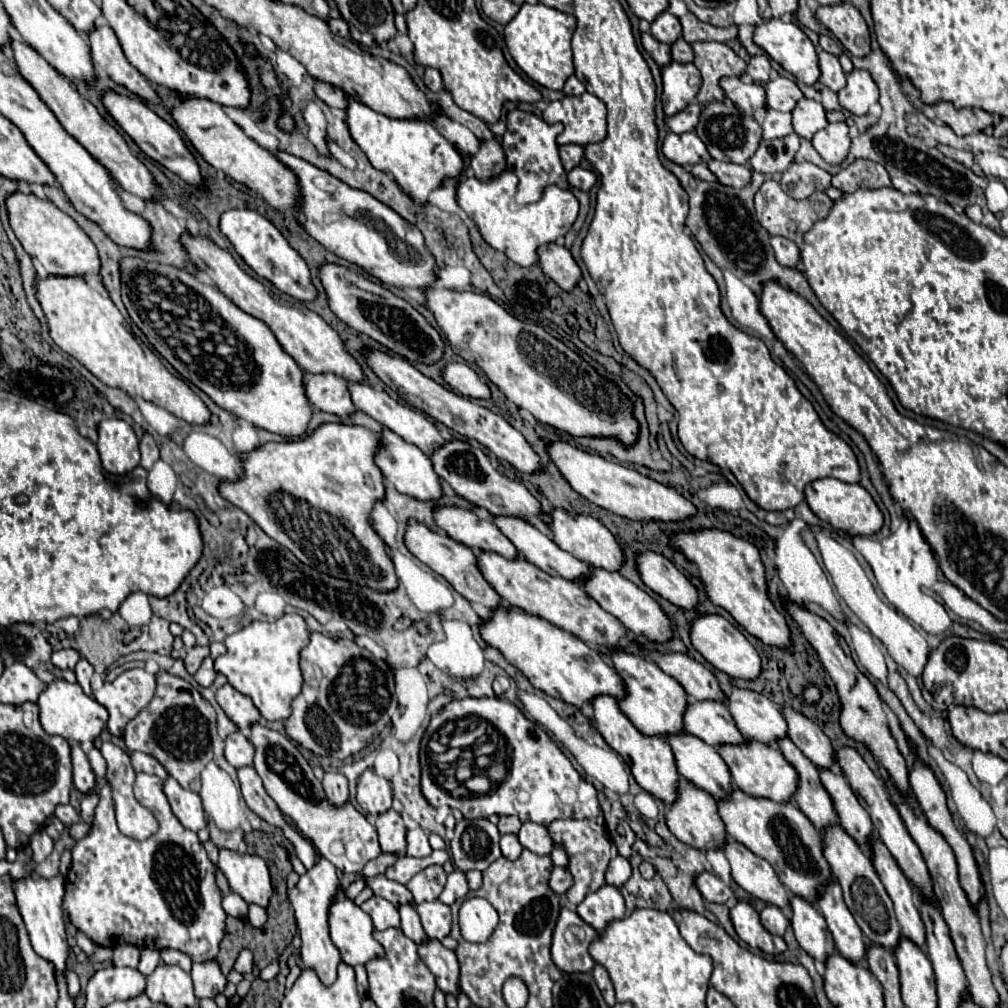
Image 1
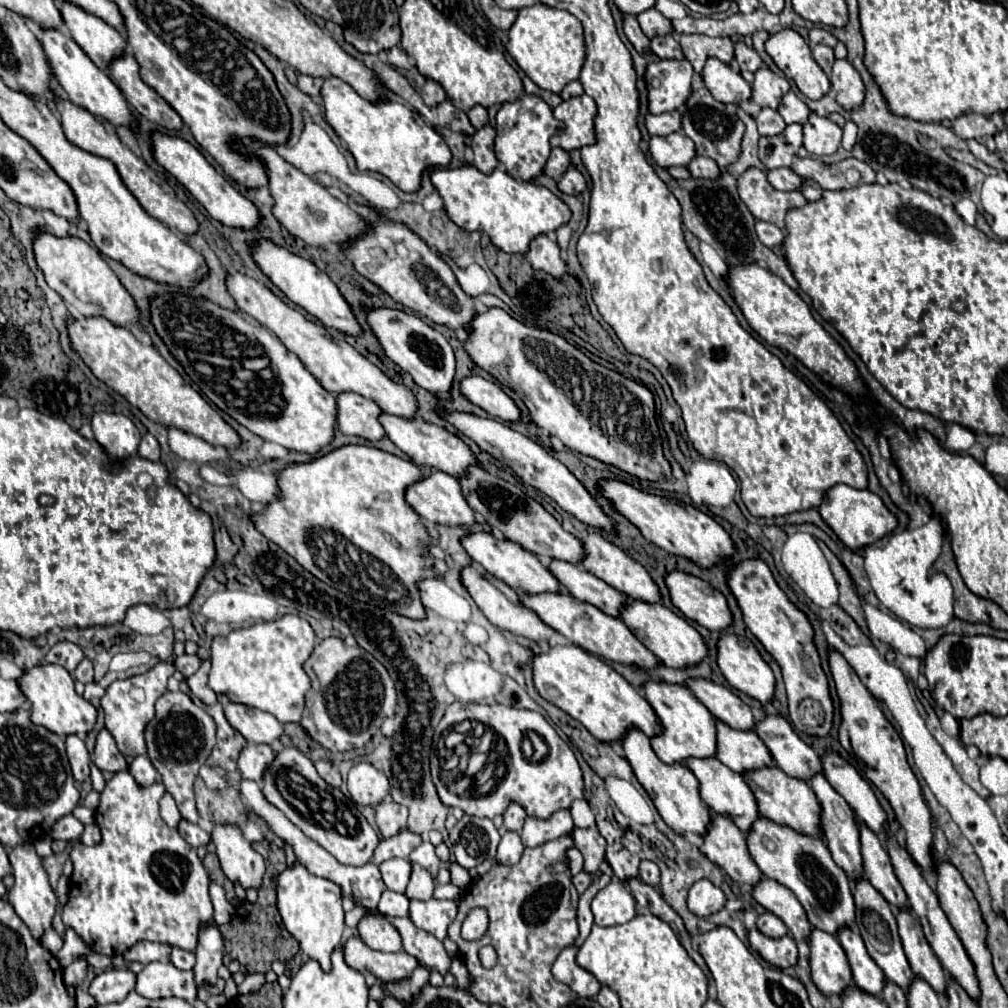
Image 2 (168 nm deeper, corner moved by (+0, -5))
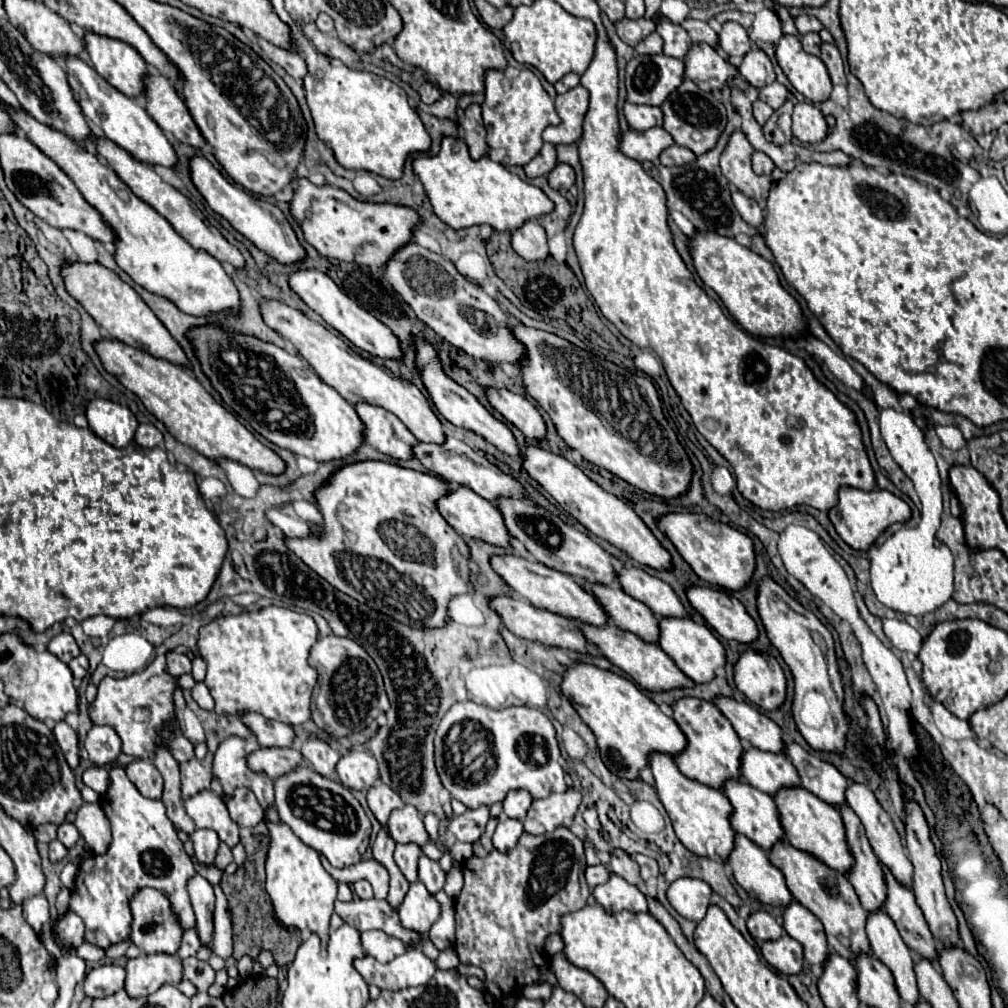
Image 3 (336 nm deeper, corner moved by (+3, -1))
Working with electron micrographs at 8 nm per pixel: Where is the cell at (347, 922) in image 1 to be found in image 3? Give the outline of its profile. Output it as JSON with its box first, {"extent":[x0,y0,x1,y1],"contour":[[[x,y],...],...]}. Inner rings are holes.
{"extent":[354,948,438,992],"contour":[[[410,948],[406,950],[406,954],[394,958],[388,964],[382,964],[372,956],[366,956],[354,962],[354,966],[368,984],[374,984],[380,990],[390,992],[422,986],[438,970],[436,964],[430,958],[426,958],[420,948]]]}

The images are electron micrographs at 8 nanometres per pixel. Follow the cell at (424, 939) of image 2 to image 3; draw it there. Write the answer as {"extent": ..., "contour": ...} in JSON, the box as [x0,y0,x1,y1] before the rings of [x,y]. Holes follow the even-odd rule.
{"extent":[334,896,420,942],"contour":[[[354,896],[350,904],[336,900],[334,910],[346,924],[354,926],[360,932],[384,930],[388,936],[402,938],[404,942],[420,942],[420,934],[410,934],[410,930],[402,930],[398,922],[398,912],[386,900],[360,900],[358,896]]]}

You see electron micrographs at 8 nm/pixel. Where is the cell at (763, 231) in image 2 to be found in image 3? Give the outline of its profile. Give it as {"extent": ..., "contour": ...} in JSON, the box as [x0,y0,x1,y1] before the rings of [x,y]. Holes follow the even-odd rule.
{"extent":[732,190,764,228],"contour":[[[732,190],[732,204],[736,206],[736,210],[740,212],[740,216],[754,228],[758,228],[762,224],[764,212],[758,206],[758,202],[754,202],[752,198],[744,196],[740,190]]]}

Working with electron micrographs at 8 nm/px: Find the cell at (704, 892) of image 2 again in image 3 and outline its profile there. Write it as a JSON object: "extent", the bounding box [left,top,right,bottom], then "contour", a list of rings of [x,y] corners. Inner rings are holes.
{"extent":[666,878,712,922],"contour":[[[678,878],[668,890],[666,898],[674,906],[674,910],[692,922],[700,922],[708,910],[712,888],[698,878]]]}

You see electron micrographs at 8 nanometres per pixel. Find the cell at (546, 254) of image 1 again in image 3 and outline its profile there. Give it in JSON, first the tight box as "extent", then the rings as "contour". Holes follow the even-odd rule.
{"extent":[510,220,548,262],"contour":[[[536,220],[524,222],[520,228],[510,232],[512,248],[528,262],[548,258],[548,238],[544,228]]]}

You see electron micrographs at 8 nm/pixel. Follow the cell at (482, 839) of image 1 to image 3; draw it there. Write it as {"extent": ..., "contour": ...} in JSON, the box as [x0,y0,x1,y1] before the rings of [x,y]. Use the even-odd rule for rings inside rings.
{"extent":[450,806,490,844],"contour":[[[478,806],[474,810],[466,810],[464,814],[456,816],[452,822],[450,822],[450,830],[452,834],[460,840],[460,842],[470,842],[474,844],[476,840],[480,840],[480,836],[484,834],[484,828],[486,828],[486,822],[490,818],[490,812],[488,812],[488,806]]]}

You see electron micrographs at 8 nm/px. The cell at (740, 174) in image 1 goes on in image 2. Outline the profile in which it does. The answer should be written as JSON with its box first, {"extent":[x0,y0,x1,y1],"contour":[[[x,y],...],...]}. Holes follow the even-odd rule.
{"extent":[687,156,723,180],"contour":[[[705,156],[693,158],[693,162],[689,162],[687,170],[691,172],[693,178],[703,178],[703,180],[717,180],[723,174],[723,170],[717,166],[717,162],[713,162],[711,158],[705,158]]]}

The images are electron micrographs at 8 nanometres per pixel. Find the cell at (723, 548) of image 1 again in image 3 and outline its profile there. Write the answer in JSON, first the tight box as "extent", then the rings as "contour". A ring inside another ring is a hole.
{"extent":[758,578,850,754],"contour":[[[764,578],[758,586],[758,612],[760,612],[760,618],[766,626],[770,642],[778,648],[784,662],[792,670],[794,690],[796,690],[792,708],[794,708],[794,720],[796,720],[800,734],[814,750],[842,754],[844,744],[846,744],[846,732],[850,728],[848,726],[850,720],[844,712],[844,684],[842,684],[842,676],[838,670],[838,662],[836,662],[836,654],[834,654],[834,638],[832,638],[830,630],[810,610],[806,610],[792,596],[788,596],[788,592],[782,586],[778,586],[772,578]],[[812,690],[824,694],[826,700],[830,702],[828,720],[820,730],[804,726],[800,722],[800,716],[798,716],[798,712],[802,708],[804,694],[812,692]]]}

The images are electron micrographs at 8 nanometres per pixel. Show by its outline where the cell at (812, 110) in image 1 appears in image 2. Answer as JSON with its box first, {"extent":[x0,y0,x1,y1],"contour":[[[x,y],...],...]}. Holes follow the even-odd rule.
{"extent":[779,92,811,126],"contour":[[[789,92],[789,94],[785,94],[785,98],[779,106],[779,114],[783,116],[783,120],[787,124],[801,124],[803,126],[809,120],[811,108],[803,100],[799,100],[793,92]]]}

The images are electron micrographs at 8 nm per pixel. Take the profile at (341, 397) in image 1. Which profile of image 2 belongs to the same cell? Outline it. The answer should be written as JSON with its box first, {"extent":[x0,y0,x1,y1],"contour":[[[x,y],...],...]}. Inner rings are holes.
{"extent":[337,392,385,442],"contour":[[[355,392],[337,394],[337,428],[343,434],[353,434],[367,438],[371,442],[381,440],[385,436],[383,426],[379,424],[381,408]]]}

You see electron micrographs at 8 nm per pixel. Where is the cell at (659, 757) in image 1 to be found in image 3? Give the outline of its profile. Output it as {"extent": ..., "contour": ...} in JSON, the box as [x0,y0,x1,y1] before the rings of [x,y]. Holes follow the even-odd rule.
{"extent":[650,754,736,860],"contour":[[[652,754],[650,768],[652,768],[654,780],[656,780],[656,792],[660,796],[660,802],[668,810],[680,842],[692,854],[708,858],[708,842],[714,838],[714,852],[722,860],[728,860],[730,852],[734,850],[734,836],[736,836],[736,832],[730,824],[730,818],[734,814],[730,800],[710,786],[704,786],[700,782],[686,778],[674,764],[672,756],[668,756],[668,754]]]}

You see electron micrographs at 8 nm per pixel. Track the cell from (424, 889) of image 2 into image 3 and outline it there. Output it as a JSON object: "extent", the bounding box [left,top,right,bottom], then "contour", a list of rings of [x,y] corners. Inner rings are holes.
{"extent":[394,842,420,882],"contour":[[[414,842],[408,844],[396,844],[394,850],[394,862],[398,864],[400,872],[408,882],[418,880],[418,858],[420,858],[420,846]]]}

